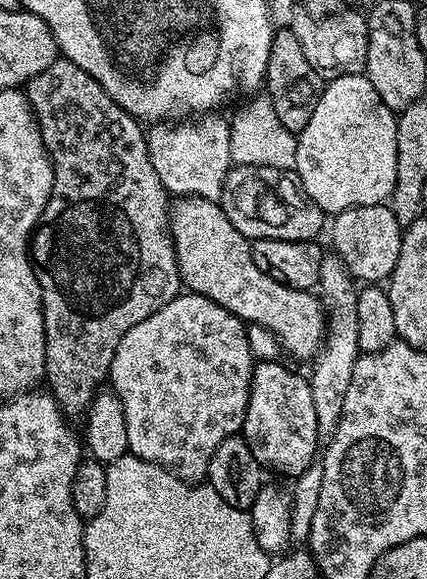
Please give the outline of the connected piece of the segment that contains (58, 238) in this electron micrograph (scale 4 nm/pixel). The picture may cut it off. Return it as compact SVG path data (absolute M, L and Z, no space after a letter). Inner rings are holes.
M60 56L54 64L50 64L50 68L46 68L46 72L38 72L38 76L34 76L26 83L26 93L28 102L32 106L32 115L35 116L40 129L42 144L46 148L48 158L52 161L52 175L54 176L48 203L30 239L30 257L32 265L36 267L36 279L40 285L40 295L44 305L44 347L46 348L44 378L46 383L48 382L47 389L52 399L58 403L64 417L75 420L79 414L79 418L87 415L88 406L94 401L101 387L105 385L108 369L114 360L114 352L122 336L126 336L126 332L130 332L134 324L142 324L146 316L158 312L158 308L170 304L170 300L174 300L176 295L181 293L182 283L172 243L172 229L168 226L170 195L158 180L158 172L154 172L154 164L150 164L145 127L131 114L127 114L117 102L110 100L110 96L106 96L106 88L102 88L102 84L98 84L98 80L90 76L90 72L82 72L78 64L74 64L69 58Z

